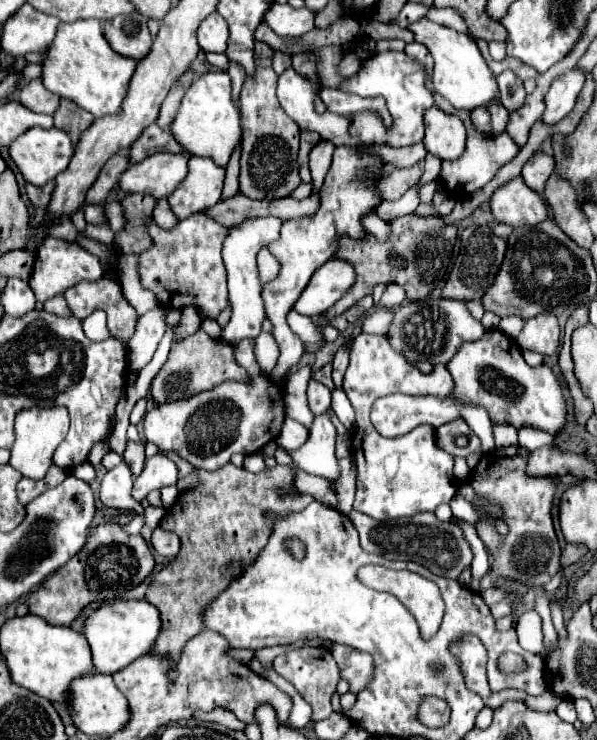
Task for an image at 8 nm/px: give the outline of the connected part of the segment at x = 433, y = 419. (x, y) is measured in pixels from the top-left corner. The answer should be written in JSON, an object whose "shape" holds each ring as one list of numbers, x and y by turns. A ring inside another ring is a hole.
{"shape":[[386,395,378,399,372,407,372,423,384,437,398,437,408,431,412,431,420,423,428,423,432,427,440,427,444,423,450,423,452,419,458,419,460,411,456,401,442,401,438,397,408,397,408,395]]}

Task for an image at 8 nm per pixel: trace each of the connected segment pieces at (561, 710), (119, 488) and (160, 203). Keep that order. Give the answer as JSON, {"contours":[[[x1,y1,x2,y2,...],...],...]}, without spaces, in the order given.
{"contours":[[[562,699,555,712,565,722,573,724,577,720,577,712,571,699]],[[122,461,106,473,100,485,100,501,112,509,140,509,140,505,130,495,132,471]],[[158,199,154,205,154,219,162,229,170,229,176,225,176,217,170,213,170,207,166,203,166,199]]]}

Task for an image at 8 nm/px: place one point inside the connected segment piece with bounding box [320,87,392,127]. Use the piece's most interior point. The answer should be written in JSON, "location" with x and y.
{"location":[336,102]}

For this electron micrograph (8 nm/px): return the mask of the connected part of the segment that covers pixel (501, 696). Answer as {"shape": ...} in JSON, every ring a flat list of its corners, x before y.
{"shape":[[506,689,506,691,498,691,498,693,490,693,486,699,484,699,484,705,490,707,490,709,496,709,500,707,504,701,508,699,526,699,528,695,524,691,514,691,514,689]]}

